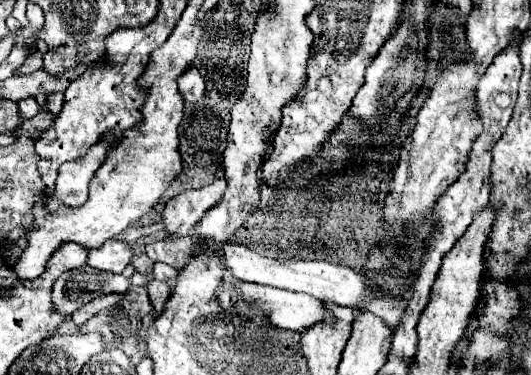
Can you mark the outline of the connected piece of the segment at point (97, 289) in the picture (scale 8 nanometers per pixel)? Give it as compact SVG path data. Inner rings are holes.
M83 265L79 269L71 269L67 273L61 273L57 281L53 283L53 305L57 313L63 313L67 319L75 309L81 305L87 305L99 295L105 293L121 293L127 291L129 281L123 275L115 273L103 273L97 269L91 269L89 265Z

